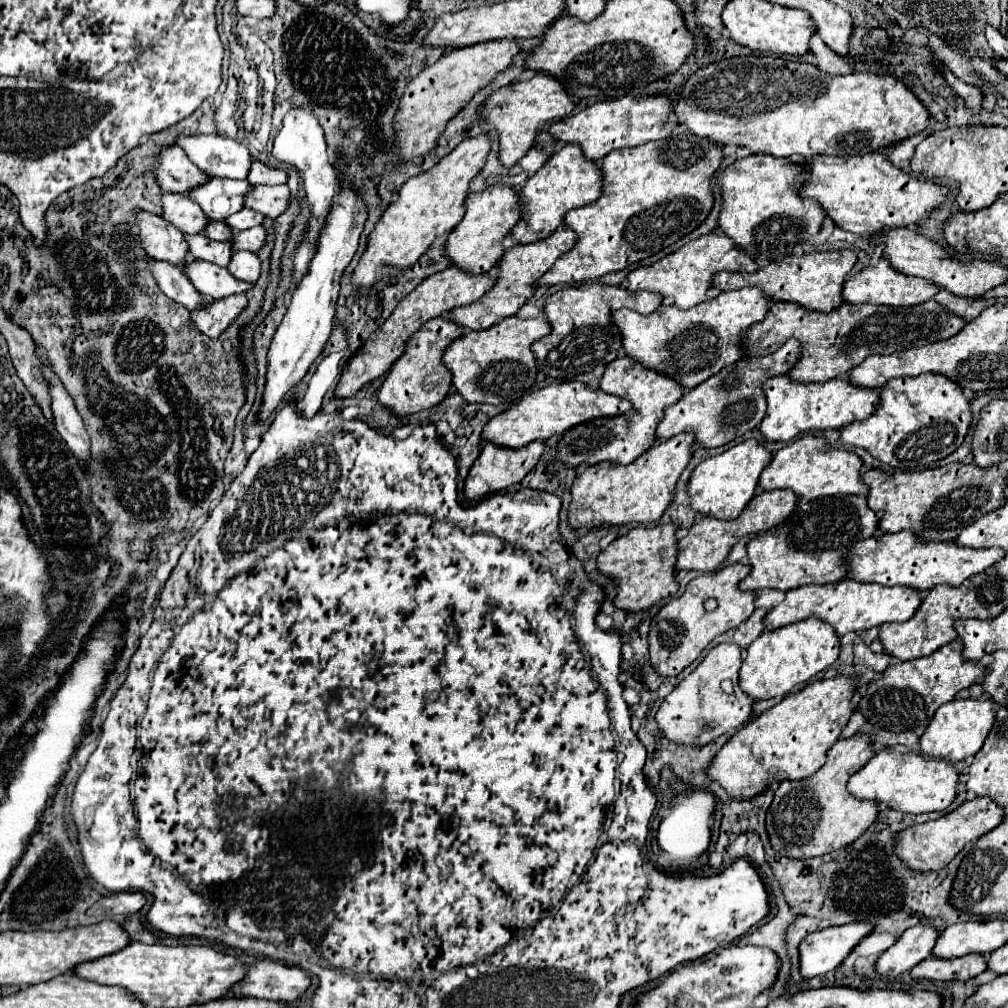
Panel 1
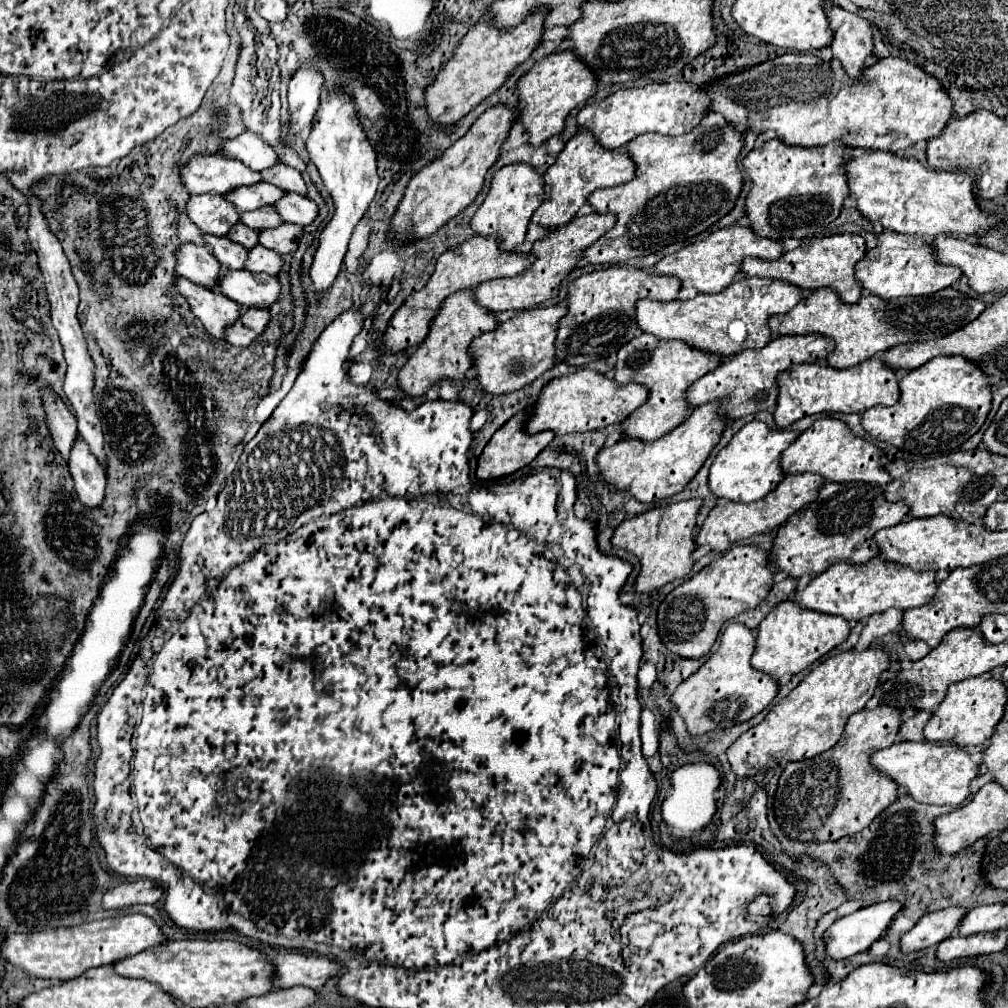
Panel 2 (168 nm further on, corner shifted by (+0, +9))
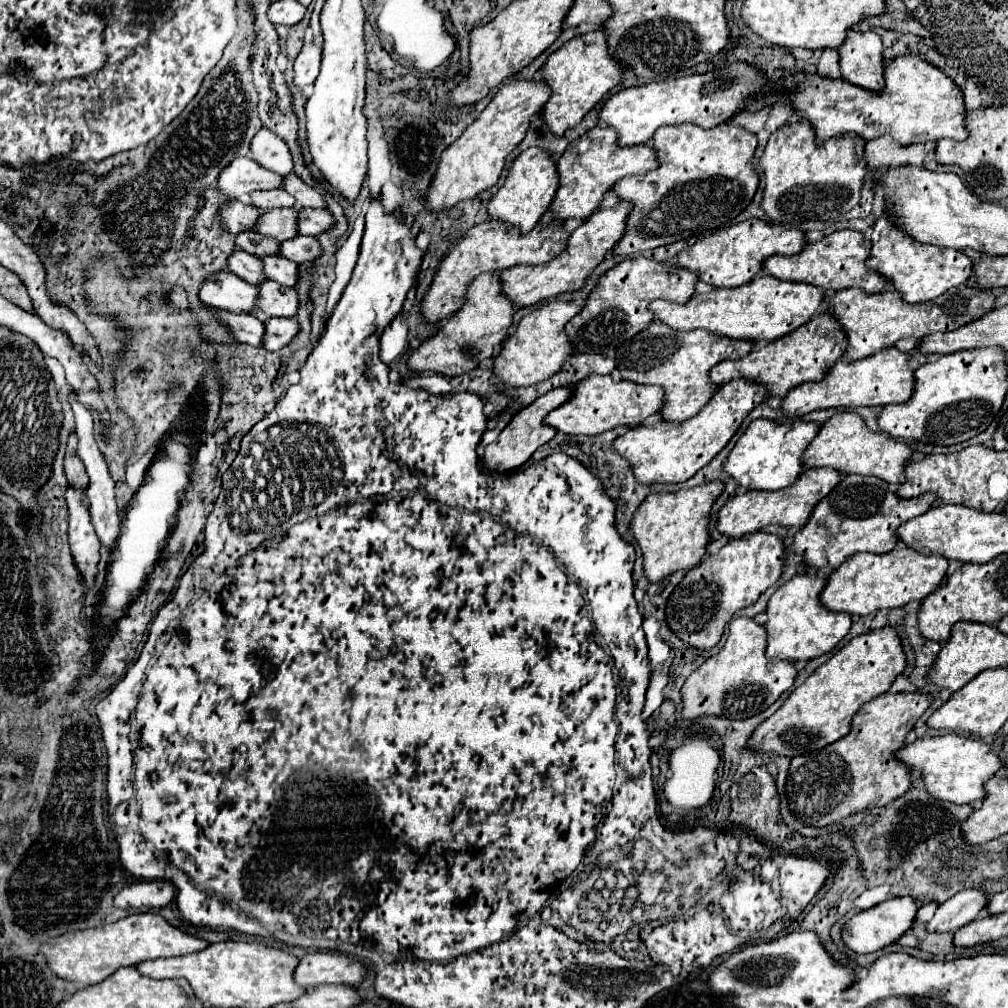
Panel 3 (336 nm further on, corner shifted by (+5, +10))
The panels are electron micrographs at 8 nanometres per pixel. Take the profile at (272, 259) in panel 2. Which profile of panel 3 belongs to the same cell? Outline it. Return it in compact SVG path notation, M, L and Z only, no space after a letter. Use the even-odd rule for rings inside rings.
M262 257L266 277L272 281L278 281L280 285L294 287L298 279L298 265L286 257Z

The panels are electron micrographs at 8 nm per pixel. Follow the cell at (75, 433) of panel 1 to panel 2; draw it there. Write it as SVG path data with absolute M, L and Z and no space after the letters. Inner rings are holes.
M77 438L71 458L69 458L69 472L75 482L75 496L87 510L101 508L105 498L105 474L99 470L99 462L91 458L91 452L87 450L87 444L83 438Z

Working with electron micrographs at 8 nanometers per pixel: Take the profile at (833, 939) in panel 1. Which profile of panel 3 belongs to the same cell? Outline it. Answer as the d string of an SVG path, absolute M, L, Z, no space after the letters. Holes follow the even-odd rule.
M894 897L894 899L882 901L876 907L860 911L852 919L848 919L848 923L842 929L842 941L854 953L878 951L878 949L894 943L904 931L908 931L912 927L916 911L918 911L918 907L916 907L916 901L912 897Z

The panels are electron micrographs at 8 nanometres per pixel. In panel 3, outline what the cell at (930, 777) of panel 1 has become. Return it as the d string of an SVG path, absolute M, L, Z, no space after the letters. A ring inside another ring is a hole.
M954 733L916 739L914 743L906 743L896 755L898 761L906 763L912 773L920 775L930 797L950 803L972 803L982 799L984 783L1002 767L998 755L990 751L990 745L976 737L962 737Z

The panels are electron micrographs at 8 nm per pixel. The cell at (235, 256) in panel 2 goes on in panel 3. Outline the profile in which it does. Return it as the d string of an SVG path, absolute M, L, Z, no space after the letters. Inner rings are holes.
M234 249L234 253L230 255L228 271L242 277L244 281L252 285L260 285L262 281L266 281L266 275L262 273L262 261L240 249Z

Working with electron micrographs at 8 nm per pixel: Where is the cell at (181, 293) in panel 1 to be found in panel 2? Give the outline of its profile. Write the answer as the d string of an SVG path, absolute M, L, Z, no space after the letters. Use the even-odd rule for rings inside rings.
M177 278L177 286L191 304L193 314L217 340L225 340L225 330L245 312L237 302L223 296L219 290L203 290L203 286L195 286L193 282L187 282L187 278Z

